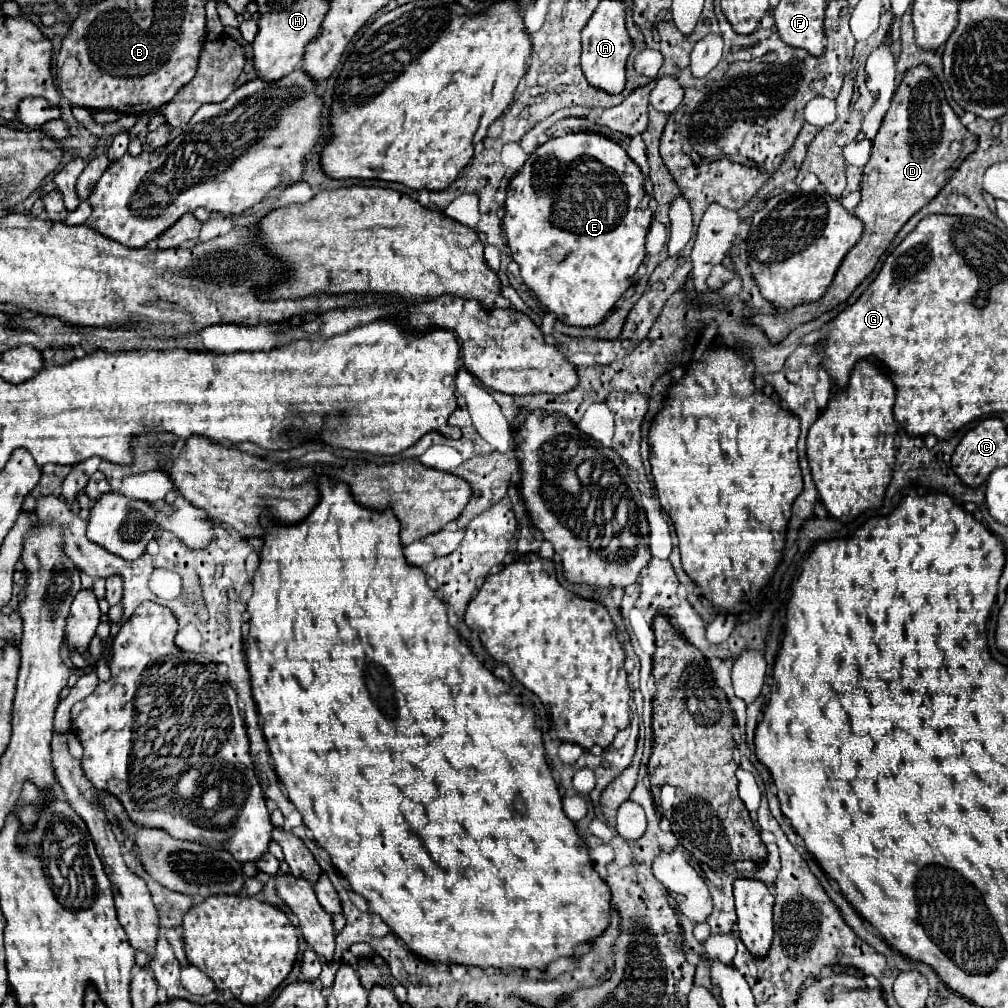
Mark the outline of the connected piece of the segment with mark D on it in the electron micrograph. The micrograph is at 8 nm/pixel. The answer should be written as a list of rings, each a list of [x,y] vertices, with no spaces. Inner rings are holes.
[[[919,65],[909,69],[891,99],[891,107],[885,113],[879,133],[873,139],[871,157],[865,165],[861,179],[861,201],[855,209],[855,215],[863,221],[863,237],[859,243],[847,253],[843,265],[839,267],[831,289],[827,289],[825,297],[815,303],[799,305],[789,311],[777,311],[775,315],[753,315],[749,319],[751,325],[757,325],[767,339],[775,345],[781,343],[789,331],[797,325],[807,323],[813,317],[819,317],[833,307],[841,305],[851,297],[851,293],[859,287],[859,283],[875,269],[877,261],[891,245],[893,237],[899,229],[921,209],[925,207],[949,181],[955,171],[977,147],[977,135],[967,131],[955,111],[945,101],[945,93],[937,77],[927,69],[927,65]],[[957,141],[963,145],[961,151],[953,153],[951,143]]]

